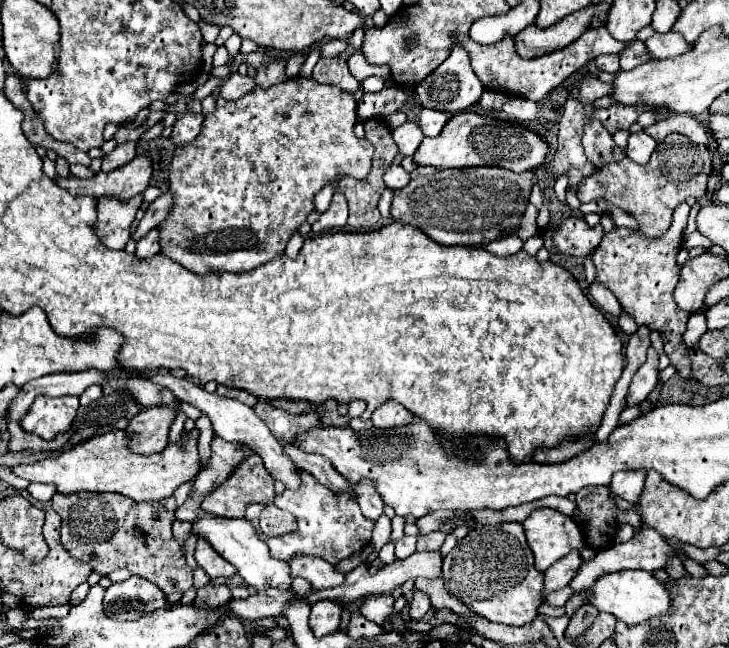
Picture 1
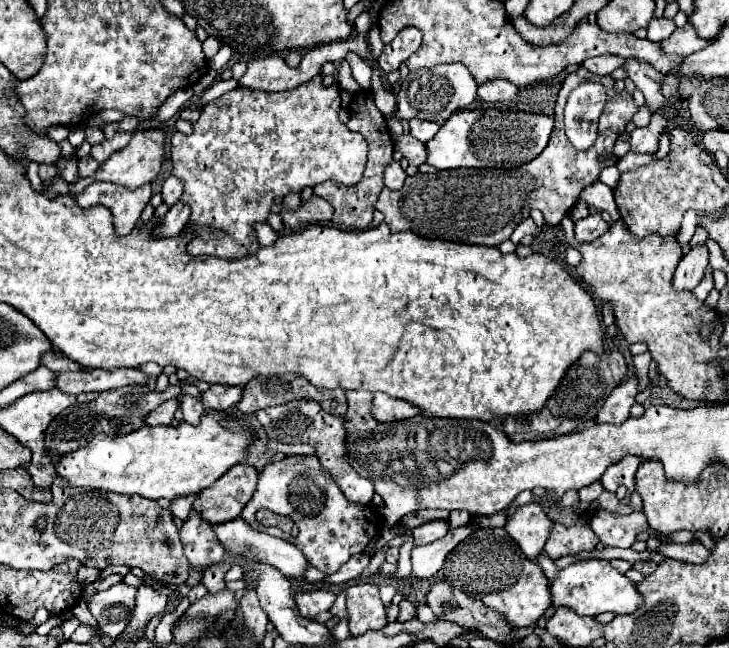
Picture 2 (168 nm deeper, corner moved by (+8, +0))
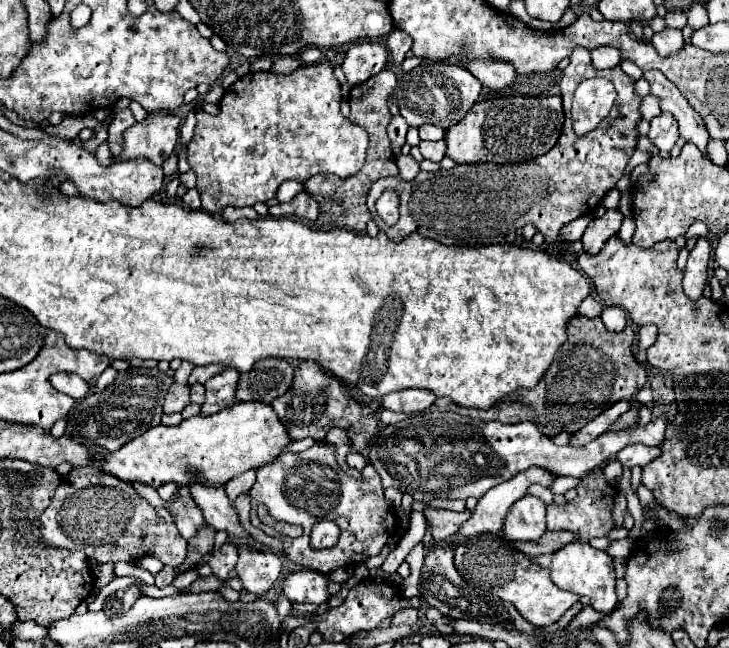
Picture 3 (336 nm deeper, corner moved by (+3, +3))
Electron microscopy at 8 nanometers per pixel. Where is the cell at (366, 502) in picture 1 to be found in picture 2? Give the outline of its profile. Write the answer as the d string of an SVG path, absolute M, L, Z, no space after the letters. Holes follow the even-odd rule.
M292 400L288 404L276 406L276 408L264 408L256 412L258 422L262 424L266 436L270 440L278 440L284 444L310 444L316 448L316 456L320 458L322 466L332 474L334 482L340 486L344 496L356 504L368 504L374 496L372 482L368 478L362 478L356 474L356 470L348 464L346 458L346 418L338 414L330 414L322 410L322 406L314 400Z

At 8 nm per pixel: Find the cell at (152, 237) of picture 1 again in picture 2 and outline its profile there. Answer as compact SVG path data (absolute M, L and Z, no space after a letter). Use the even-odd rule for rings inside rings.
M176 202L170 212L164 216L164 222L160 224L160 228L156 230L156 234L160 236L178 236L180 230L188 224L190 218L190 206Z

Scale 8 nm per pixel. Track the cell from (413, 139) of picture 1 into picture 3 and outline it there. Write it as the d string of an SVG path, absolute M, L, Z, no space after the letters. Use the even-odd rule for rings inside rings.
M421 141L419 143L419 149L421 149L421 155L423 159L429 159L429 161L441 161L445 157L445 141Z

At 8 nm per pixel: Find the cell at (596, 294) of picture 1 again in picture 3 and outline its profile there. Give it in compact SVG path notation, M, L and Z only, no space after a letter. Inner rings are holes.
M605 307L601 319L609 331L621 331L627 325L627 313L619 307Z

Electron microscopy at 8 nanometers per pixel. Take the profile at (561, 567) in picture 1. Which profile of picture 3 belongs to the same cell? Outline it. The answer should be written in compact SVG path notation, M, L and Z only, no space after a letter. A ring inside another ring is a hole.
M595 469L581 481L581 485L577 487L577 497L573 501L569 501L565 507L557 507L555 503L547 507L547 529L549 531L569 531L577 535L577 541L587 541L587 543L595 537L607 537L609 531L613 529L611 505L613 505L615 495L617 495L615 487L611 487L603 479L601 469Z

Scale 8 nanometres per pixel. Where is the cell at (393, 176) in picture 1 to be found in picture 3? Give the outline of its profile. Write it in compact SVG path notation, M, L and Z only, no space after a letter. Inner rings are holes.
M403 153L395 161L397 161L397 167L399 167L399 177L403 181L413 181L415 175L419 173L419 163L411 155L403 155Z

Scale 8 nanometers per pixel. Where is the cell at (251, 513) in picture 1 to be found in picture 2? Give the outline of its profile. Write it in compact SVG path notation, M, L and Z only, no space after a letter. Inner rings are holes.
M286 456L280 462L270 462L260 472L256 492L244 506L240 516L252 528L258 528L260 532L284 538L286 542L294 544L300 552L304 552L306 560L326 576L334 574L344 562L350 560L350 556L362 554L380 530L380 516L376 514L372 504L360 506L344 498L342 490L332 480L332 476L320 466L316 456ZM260 508L268 508L274 510L274 514L292 518L300 530L298 536L294 538L278 528L260 526L254 518Z

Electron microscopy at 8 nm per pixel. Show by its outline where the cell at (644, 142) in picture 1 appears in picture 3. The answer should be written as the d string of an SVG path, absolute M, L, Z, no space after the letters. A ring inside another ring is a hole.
M661 113L651 121L651 129L649 135L651 143L661 151L667 153L673 149L673 145L679 139L679 131L677 131L677 119L669 113Z

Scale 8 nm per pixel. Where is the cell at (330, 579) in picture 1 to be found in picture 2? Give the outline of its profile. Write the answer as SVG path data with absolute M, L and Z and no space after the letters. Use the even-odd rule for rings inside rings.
M240 516L228 524L216 524L212 526L212 530L216 532L220 544L224 544L224 548L228 552L232 552L234 556L246 556L246 558L254 558L254 560L260 560L264 564L270 564L272 568L280 570L284 576L288 578L296 578L296 576L302 576L304 568L306 568L306 560L304 560L304 554L298 550L298 548L292 548L292 544L288 544L286 540L280 540L280 538L272 538L264 532L258 532L254 528L250 528Z

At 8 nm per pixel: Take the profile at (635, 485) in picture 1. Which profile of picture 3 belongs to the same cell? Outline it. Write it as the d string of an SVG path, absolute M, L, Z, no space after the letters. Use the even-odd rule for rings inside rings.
M629 445L625 449L621 449L621 453L617 453L617 461L621 463L621 467L633 469L633 467L645 467L649 461L653 461L655 457L661 455L659 447L645 447L645 445Z

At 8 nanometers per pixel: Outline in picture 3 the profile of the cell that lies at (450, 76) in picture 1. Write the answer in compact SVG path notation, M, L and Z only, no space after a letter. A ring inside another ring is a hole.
M423 63L401 75L401 83L395 89L395 99L399 103L401 115L411 127L431 123L441 129L447 129L465 117L465 113L477 101L479 93L481 83L465 67L447 63Z

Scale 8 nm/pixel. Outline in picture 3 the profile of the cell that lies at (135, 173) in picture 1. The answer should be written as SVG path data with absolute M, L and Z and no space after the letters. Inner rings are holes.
M169 113L147 115L123 133L123 149L113 161L119 163L145 157L161 167L177 145L179 123L181 119Z

